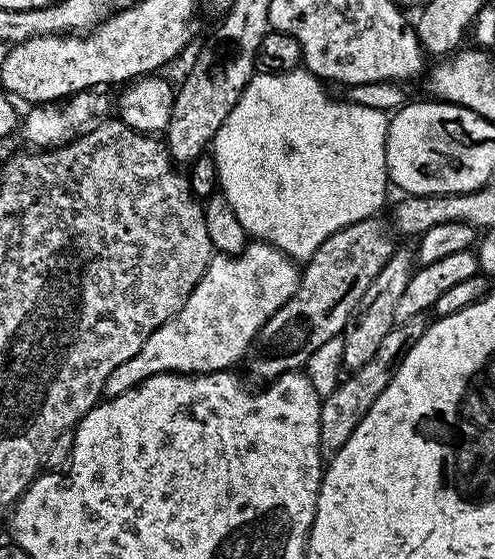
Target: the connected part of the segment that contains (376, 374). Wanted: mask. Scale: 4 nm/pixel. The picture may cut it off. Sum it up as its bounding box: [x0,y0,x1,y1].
[318,316,429,461]

